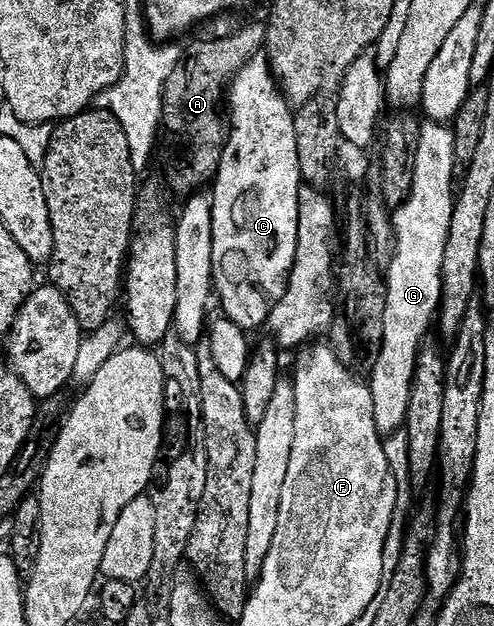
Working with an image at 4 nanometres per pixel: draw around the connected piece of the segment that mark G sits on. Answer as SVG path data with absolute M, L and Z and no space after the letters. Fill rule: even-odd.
M429 120L421 123L416 148L416 176L412 180L412 192L408 200L397 207L392 214L394 241L390 258L390 271L385 271L386 307L382 321L382 347L380 360L368 376L372 392L372 408L376 416L378 433L389 436L401 430L406 424L408 396L412 396L412 380L418 367L418 349L431 333L438 306L442 302L442 269L444 268L444 248L448 244L448 227L452 224L452 212L456 197L456 178L454 182L454 132L449 125Z

